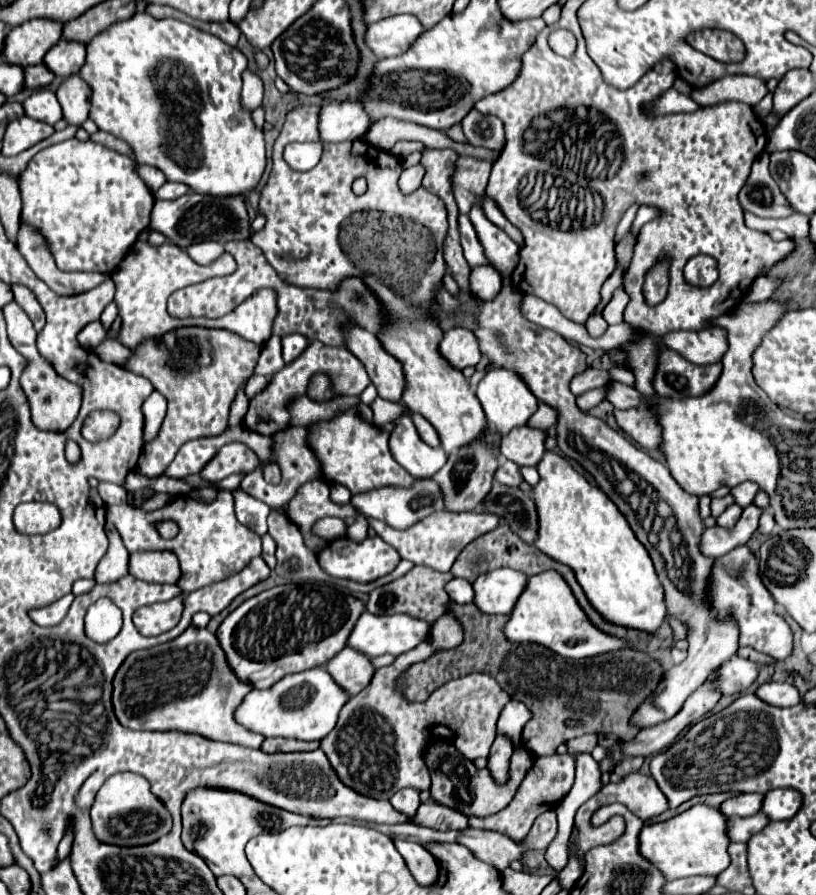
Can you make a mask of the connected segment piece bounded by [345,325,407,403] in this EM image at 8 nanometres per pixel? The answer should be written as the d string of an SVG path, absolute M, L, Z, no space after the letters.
M349 325L345 337L347 347L365 363L379 397L399 403L403 399L403 387L407 387L403 381L403 365L383 349L373 333L359 325Z

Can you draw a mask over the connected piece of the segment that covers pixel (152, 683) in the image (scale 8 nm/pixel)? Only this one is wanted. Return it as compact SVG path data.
M189 627L177 639L151 647L151 649L135 651L123 661L123 665L117 671L117 677L113 679L113 707L115 707L115 715L117 715L119 723L127 729L183 731L183 733L195 733L195 735L207 737L211 741L223 741L223 743L259 749L263 743L263 737L247 731L233 719L235 707L249 691L251 691L251 687L247 683L239 681L231 673L231 669L225 661L225 653L221 651L215 633L211 633L207 629Z

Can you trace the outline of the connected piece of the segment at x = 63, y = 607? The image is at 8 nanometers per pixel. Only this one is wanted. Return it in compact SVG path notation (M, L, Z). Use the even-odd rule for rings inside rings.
M65 595L61 597L59 601L53 601L53 605L47 605L47 607L41 607L41 609L33 609L29 611L30 618L41 625L41 627L49 627L49 625L57 625L69 611L69 605L71 601L75 599L75 595Z

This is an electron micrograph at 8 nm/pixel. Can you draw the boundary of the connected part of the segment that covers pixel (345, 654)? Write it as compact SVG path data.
M345 647L341 653L337 653L327 665L327 673L331 673L333 681L339 681L343 689L347 689L349 697L355 697L363 687L369 685L375 669L369 663L369 657L363 653L357 653L349 647Z

